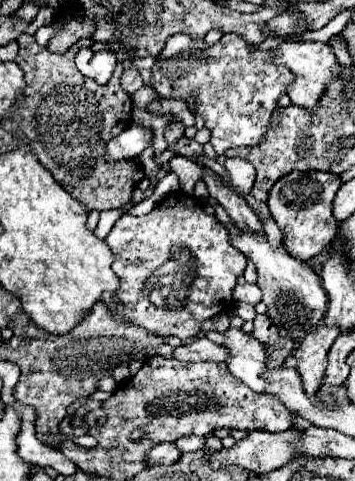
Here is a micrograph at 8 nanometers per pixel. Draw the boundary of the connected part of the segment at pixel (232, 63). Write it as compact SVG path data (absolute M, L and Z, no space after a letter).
M175 34L155 58L155 64L151 68L153 88L161 98L177 98L183 102L189 102L189 98L195 94L193 114L205 120L205 128L211 132L211 146L215 152L225 154L231 148L257 146L265 138L269 118L277 108L281 94L285 94L287 86L295 80L295 74L291 74L291 70L273 64L273 60L275 50L257 50L253 44L243 42L239 34L223 34L223 38L211 46L205 40L193 40L187 34Z

